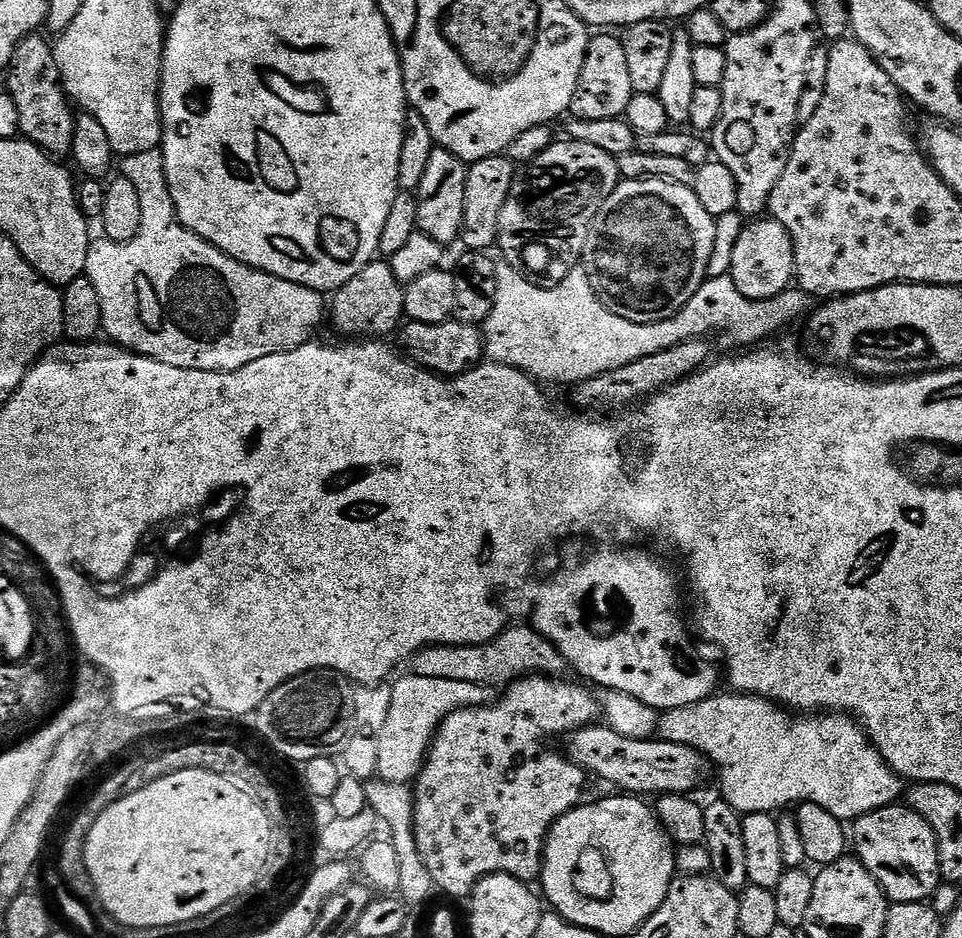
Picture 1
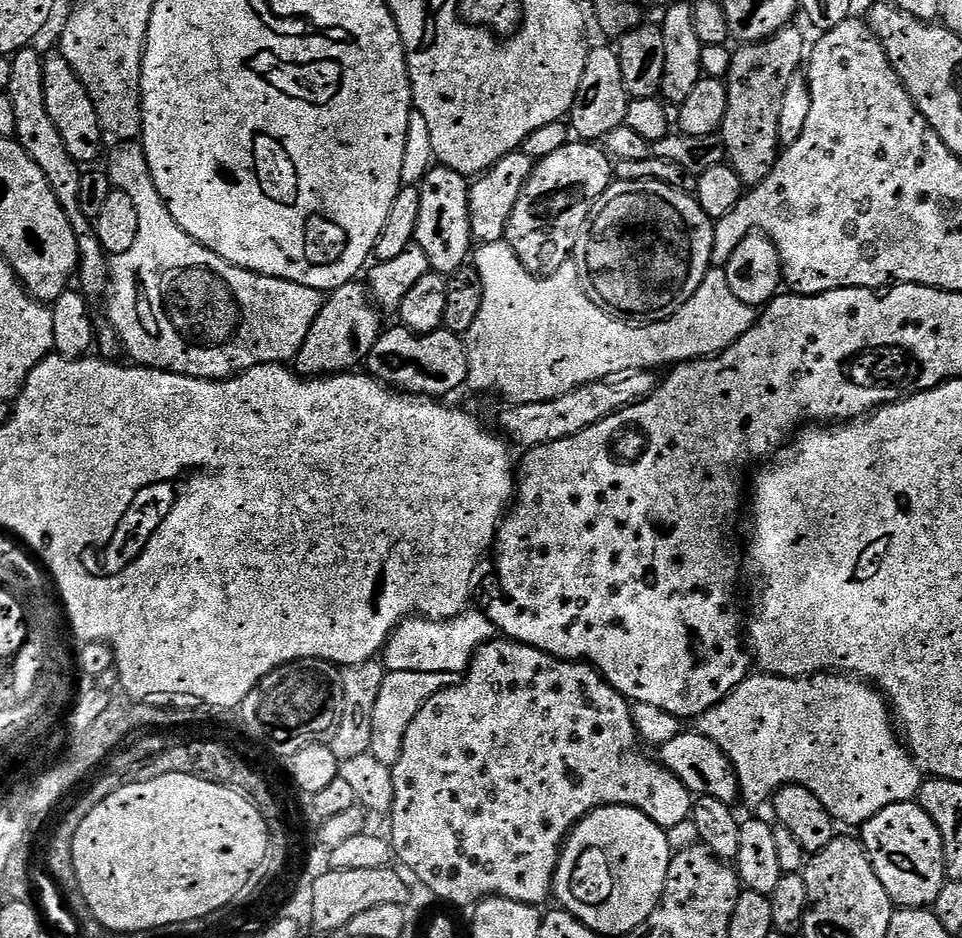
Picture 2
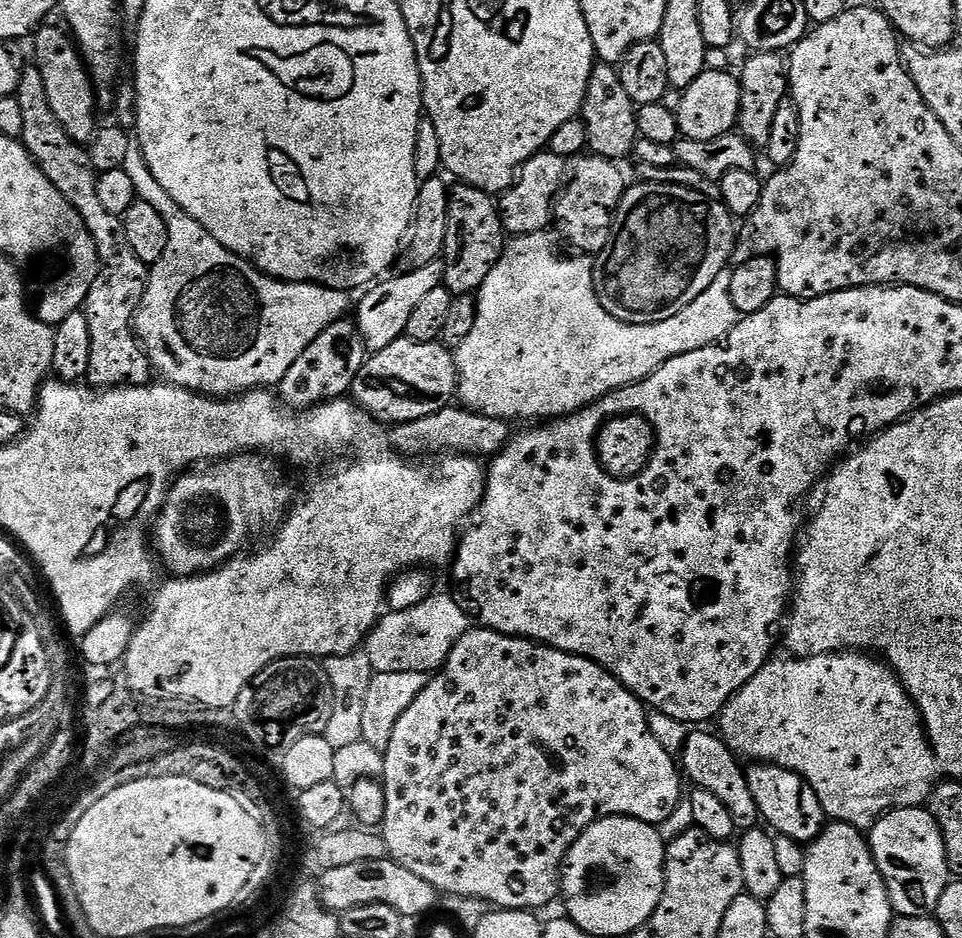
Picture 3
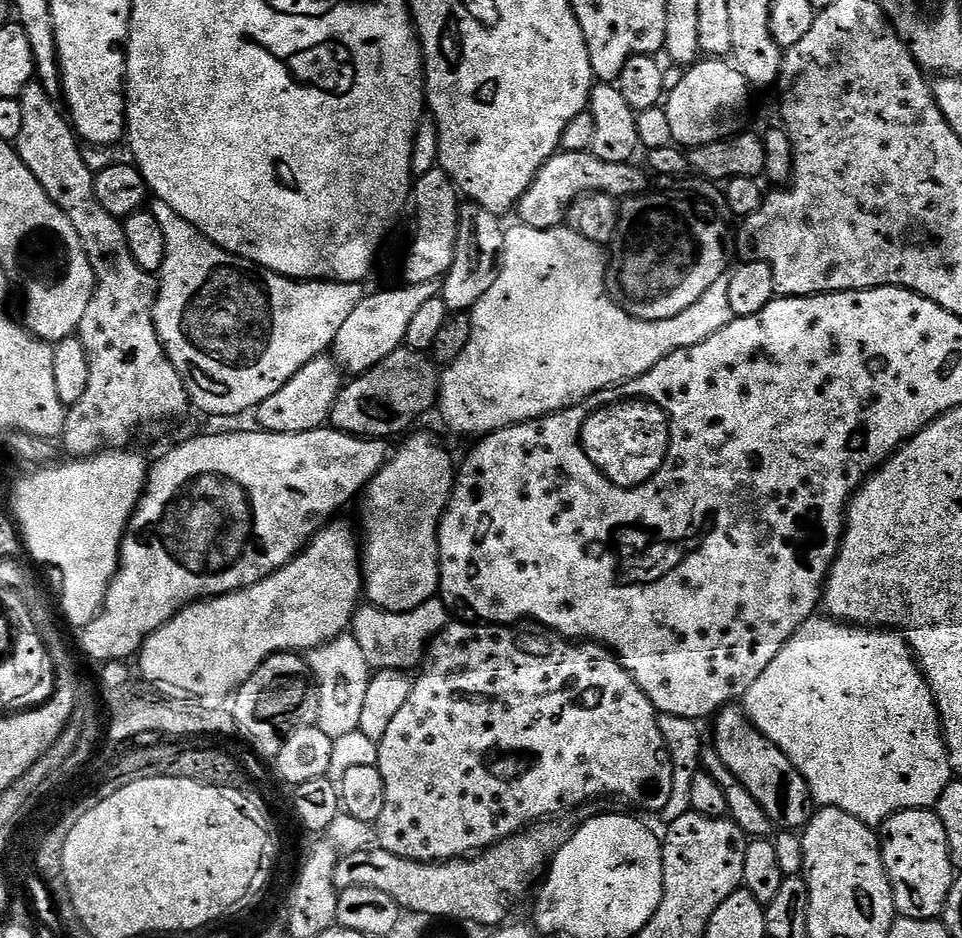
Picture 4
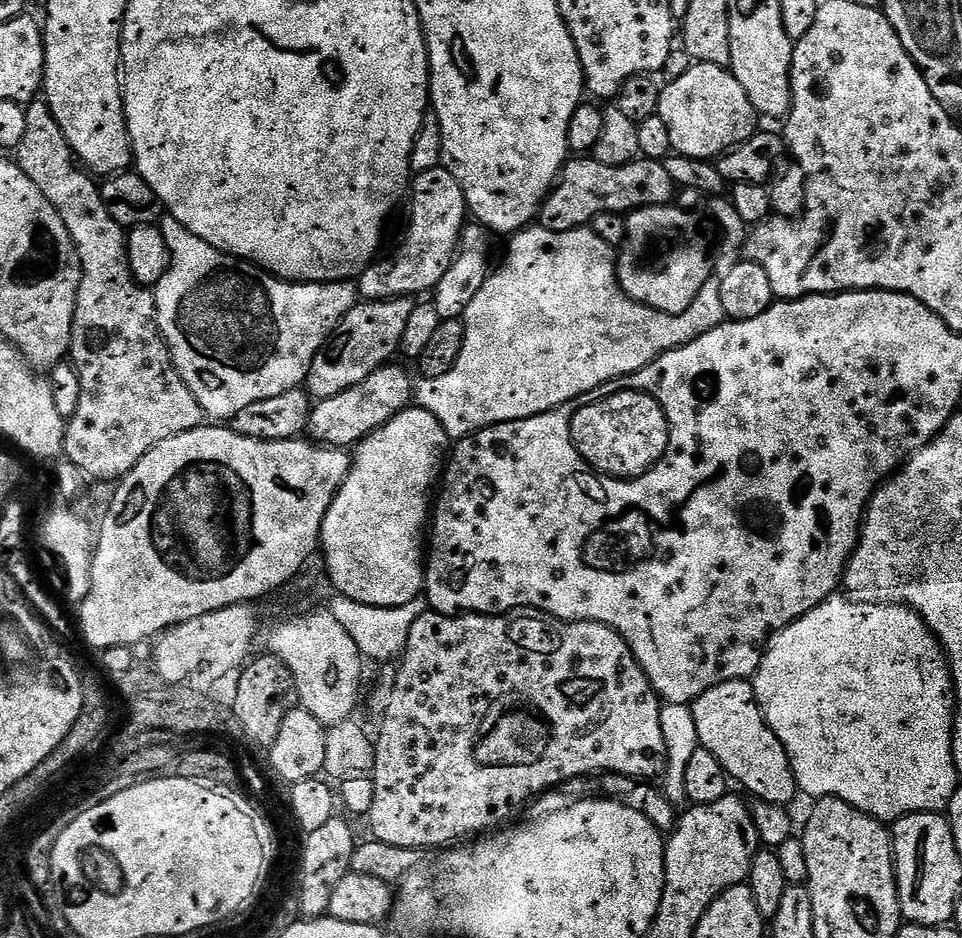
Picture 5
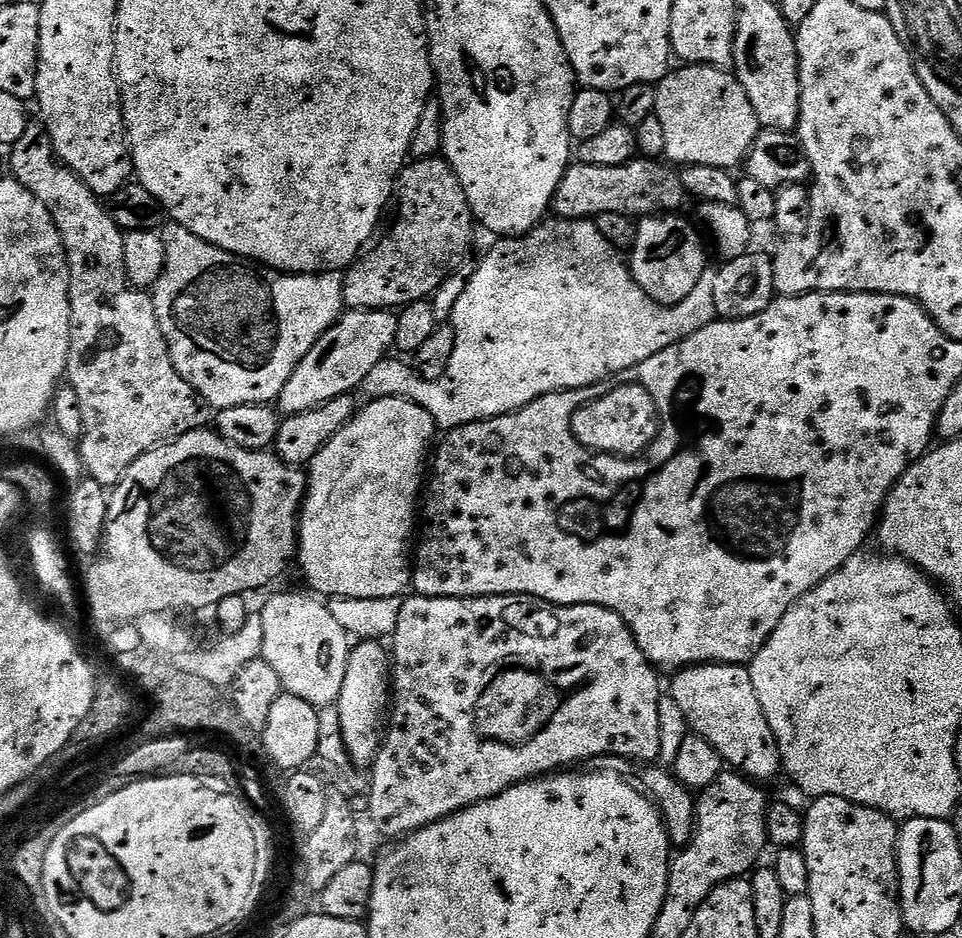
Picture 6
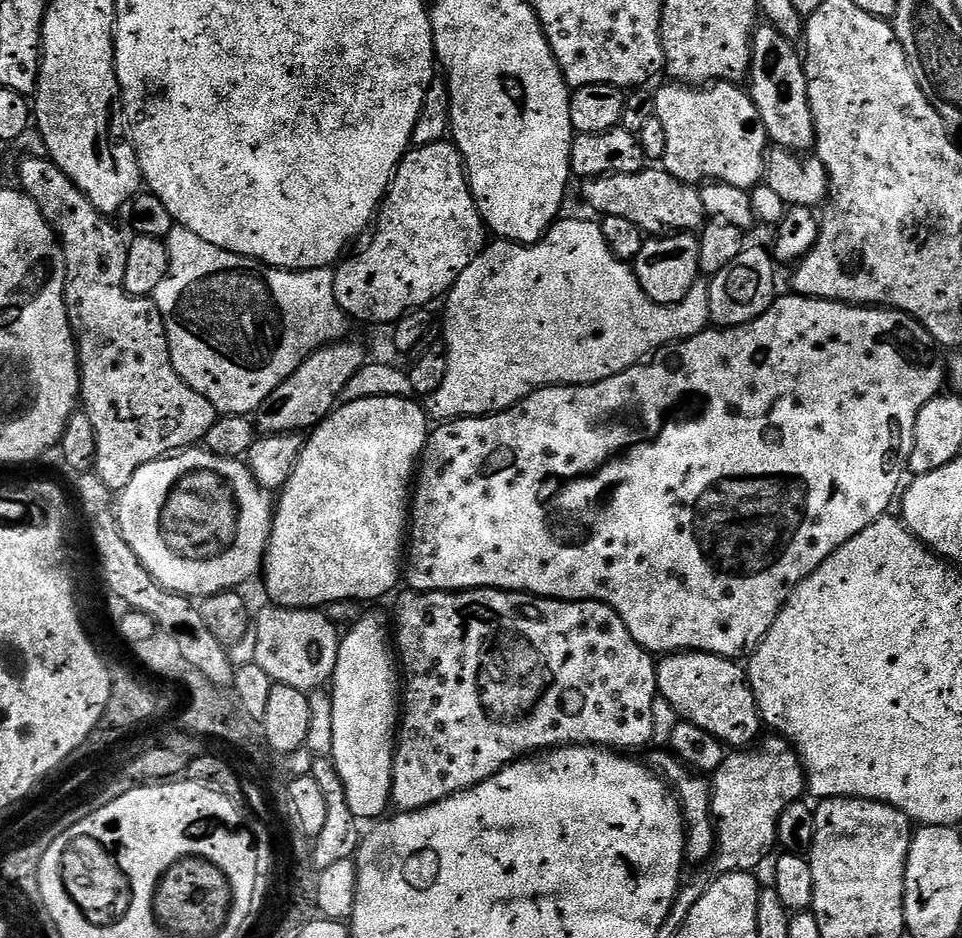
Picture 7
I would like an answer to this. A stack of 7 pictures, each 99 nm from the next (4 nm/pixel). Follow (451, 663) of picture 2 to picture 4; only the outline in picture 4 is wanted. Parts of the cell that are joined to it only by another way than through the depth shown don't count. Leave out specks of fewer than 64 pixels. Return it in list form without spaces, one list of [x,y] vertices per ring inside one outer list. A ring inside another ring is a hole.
[[[433,598],[409,612],[387,612],[375,606],[357,607],[350,625],[350,635],[362,646],[369,669],[415,669],[423,661],[426,645],[437,630],[449,623],[450,612],[443,600]]]

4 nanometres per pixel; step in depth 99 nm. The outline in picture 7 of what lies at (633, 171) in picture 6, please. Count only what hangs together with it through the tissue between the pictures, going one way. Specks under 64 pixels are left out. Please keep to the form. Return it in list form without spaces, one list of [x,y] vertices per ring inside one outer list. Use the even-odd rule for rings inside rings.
[[[648,166],[643,172],[634,174],[602,176],[585,184],[588,185],[584,188],[584,200],[592,204],[601,217],[626,218],[653,237],[678,232],[696,234],[706,224],[699,189],[682,183],[660,166]]]

